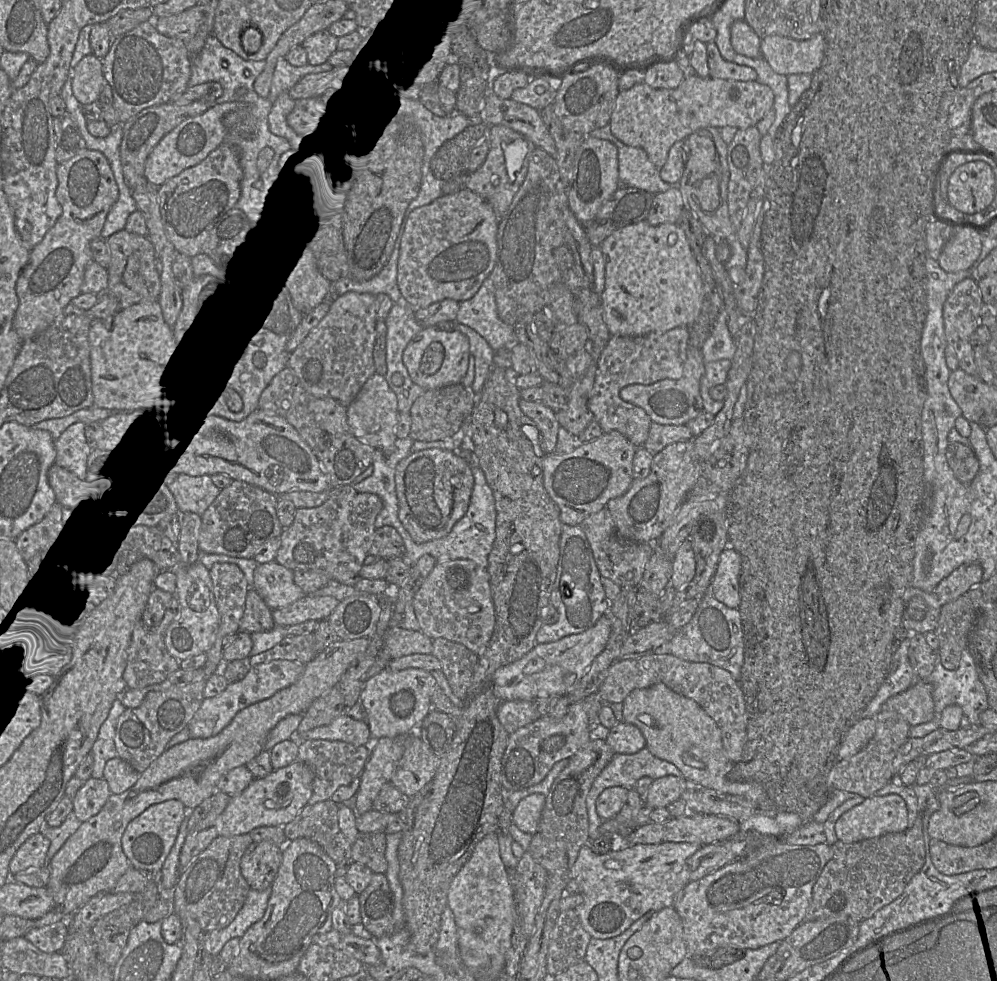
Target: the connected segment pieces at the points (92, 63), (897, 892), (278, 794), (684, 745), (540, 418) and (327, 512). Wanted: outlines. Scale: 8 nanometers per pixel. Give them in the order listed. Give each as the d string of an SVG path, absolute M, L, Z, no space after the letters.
M86 55L70 73L72 92L84 106L99 100L105 85L102 60L95 55Z
M919 815L914 825L908 827L903 832L888 833L853 843L844 843L838 840L831 848L832 857L824 866L813 886L812 901L806 912L804 921L847 917L861 922L870 918L878 910L898 898L904 892L905 887L912 877L923 867L926 858L926 848L922 817Z
M298 760L253 781L239 795L231 797L220 818L220 835L231 837L250 833L258 827L284 827L309 804L313 794L314 774Z
M657 683L633 690L622 704L623 720L641 730L648 750L654 756L674 764L686 780L743 797L761 810L778 810L761 784L728 778L734 763L725 754L721 730L694 700L673 691L664 683Z
M520 399L521 411L531 420L539 431L541 449L545 455L554 453L560 428L555 413L541 402L529 402Z
M351 485L330 488L327 500L318 507L296 508L294 521L283 529L280 548L275 561L294 571L316 571L326 574L331 581L342 583L358 574L373 544L375 520L383 508L381 498L373 493L357 492Z

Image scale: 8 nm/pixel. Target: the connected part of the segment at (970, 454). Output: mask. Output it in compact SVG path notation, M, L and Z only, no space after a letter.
M949 443L946 457L956 481L970 485L979 472L979 461L970 444Z

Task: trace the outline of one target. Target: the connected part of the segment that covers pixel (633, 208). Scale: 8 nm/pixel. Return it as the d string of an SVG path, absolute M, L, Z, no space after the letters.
M619 186L595 218L582 224L592 247L599 248L618 229L647 220L653 199L650 192Z

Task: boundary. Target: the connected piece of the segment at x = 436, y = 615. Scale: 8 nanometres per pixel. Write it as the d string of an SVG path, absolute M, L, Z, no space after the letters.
M468 559L436 563L413 600L420 631L430 639L445 638L483 655L493 634L496 614L487 569Z

